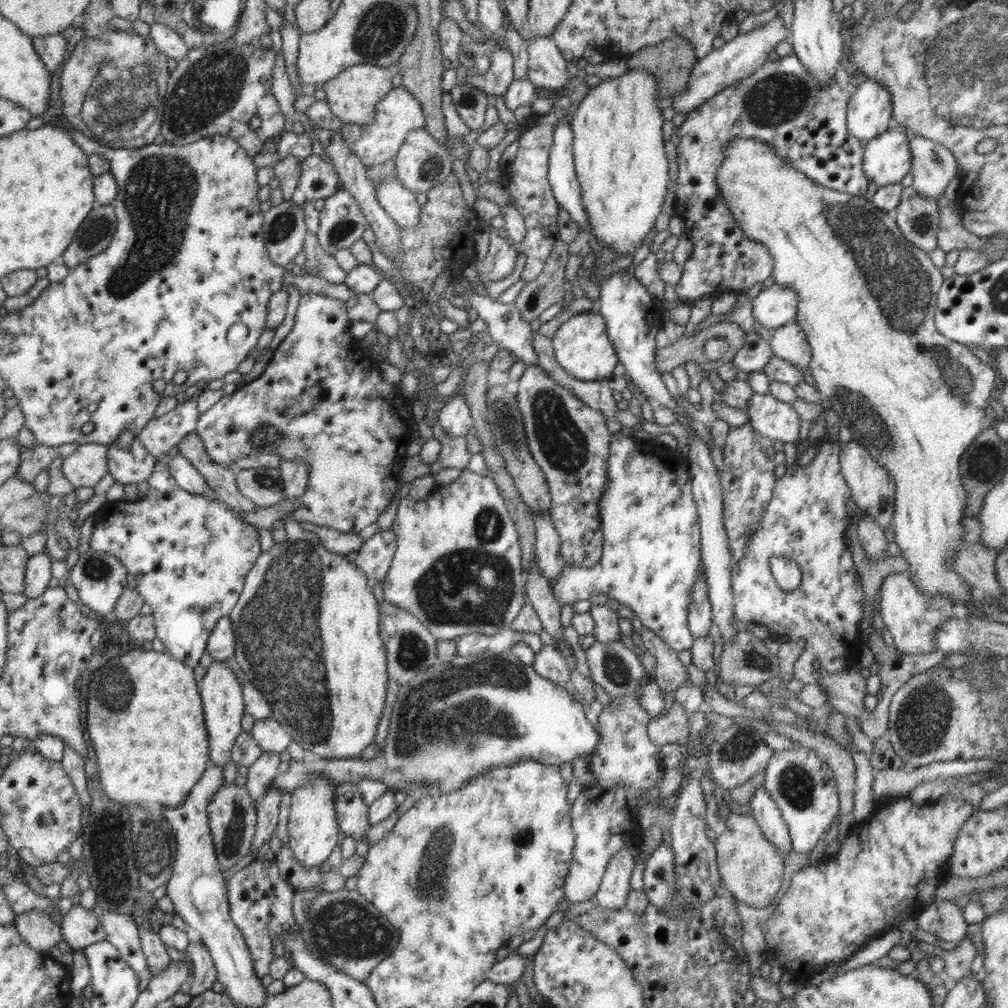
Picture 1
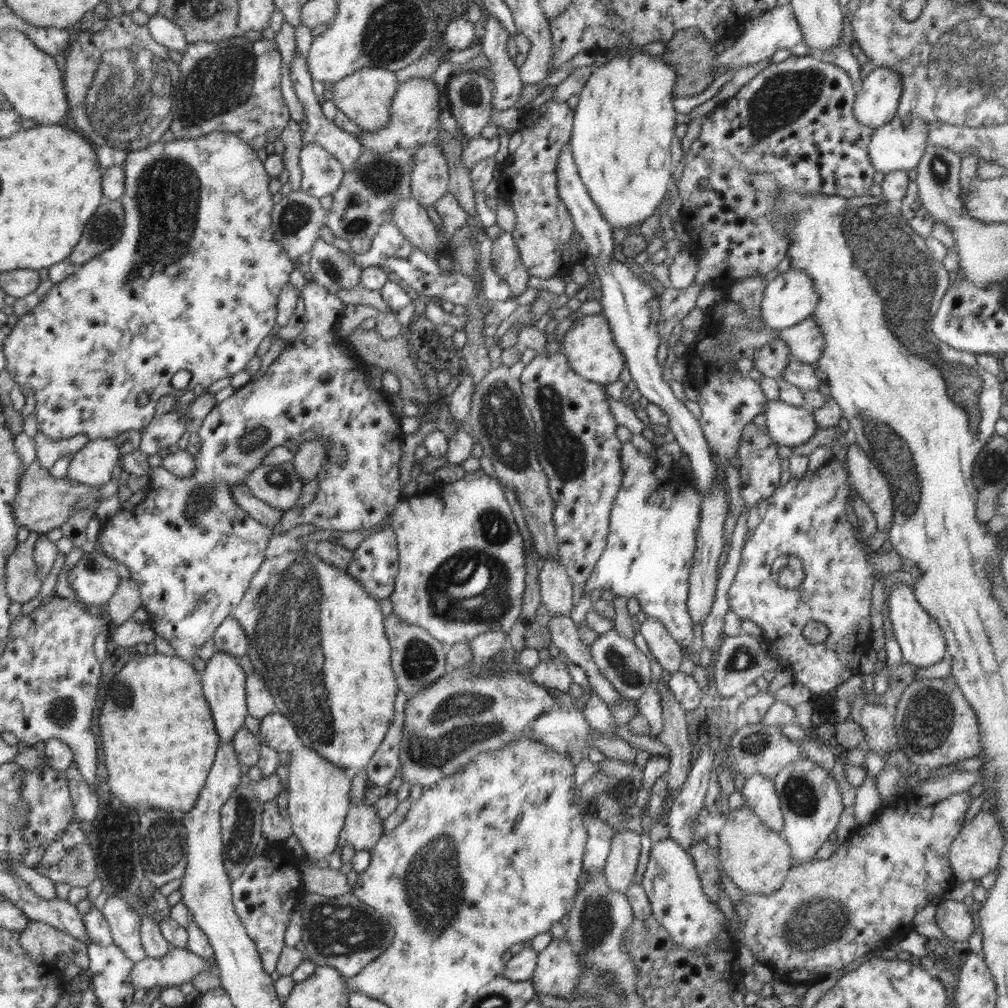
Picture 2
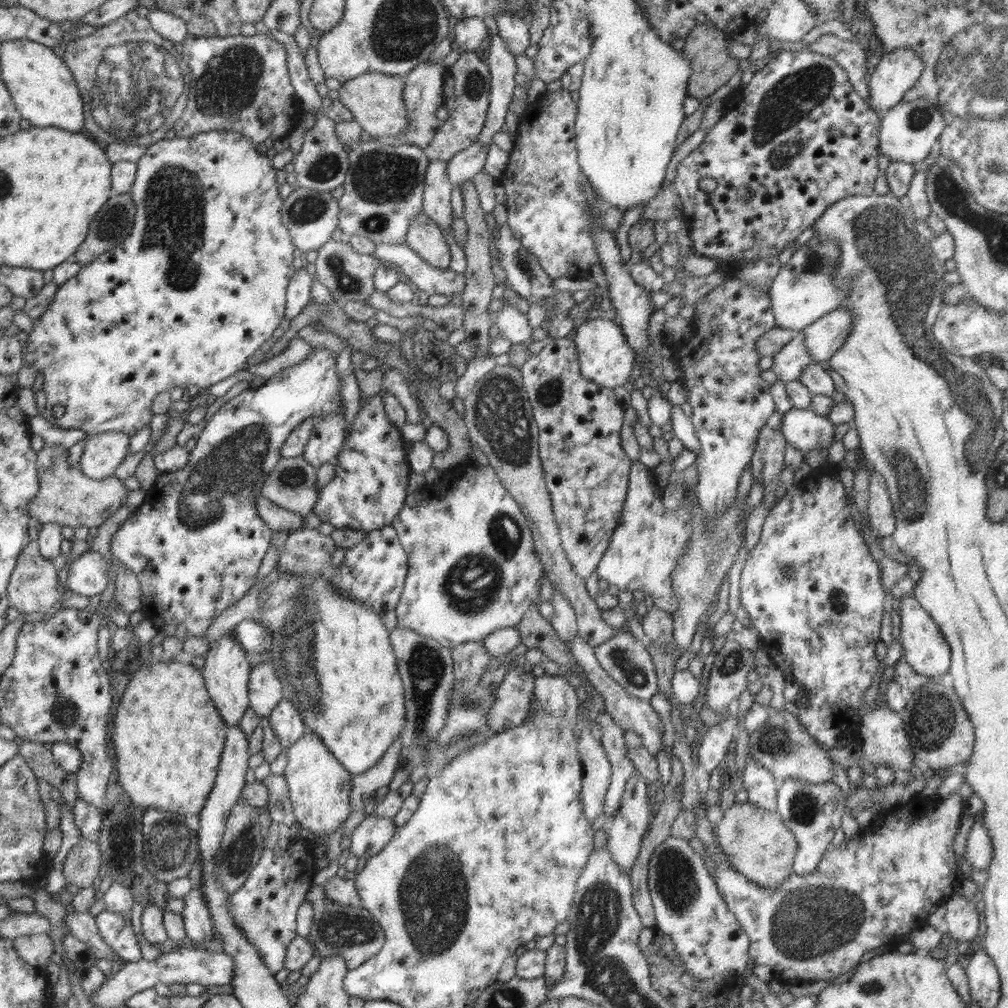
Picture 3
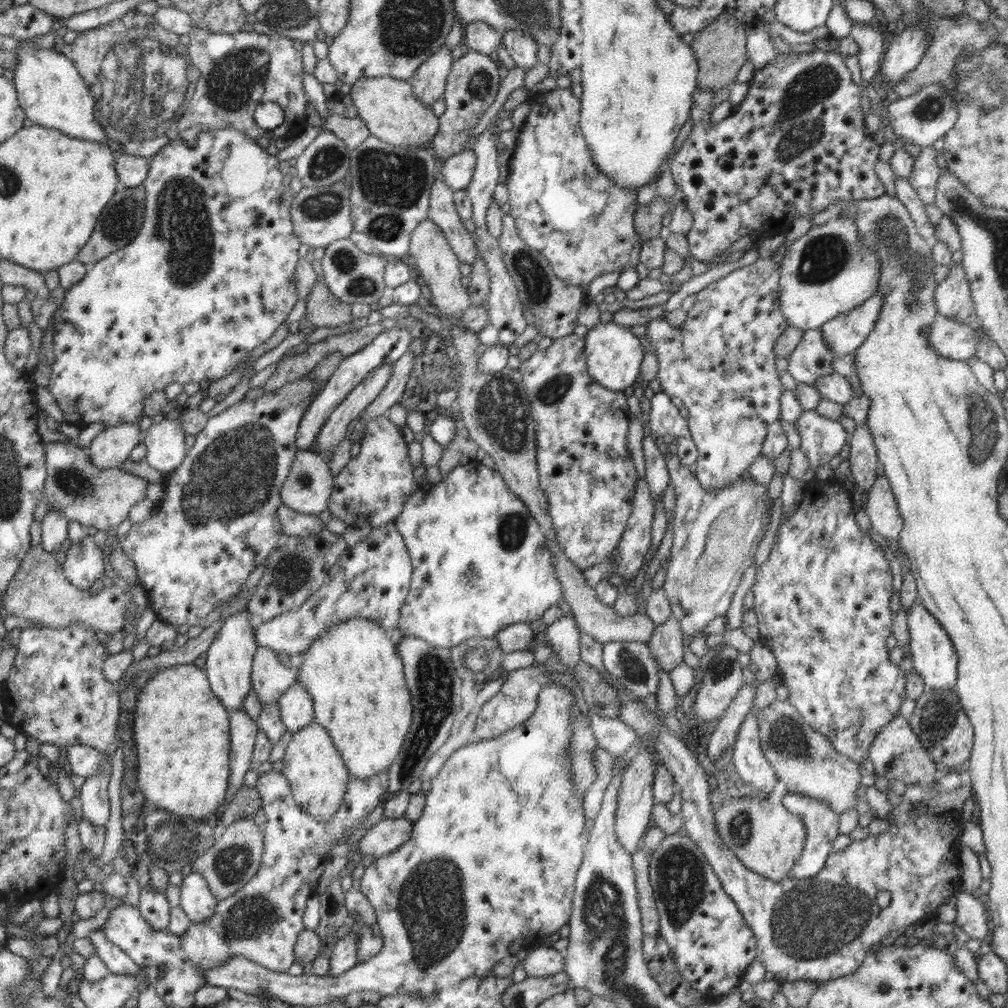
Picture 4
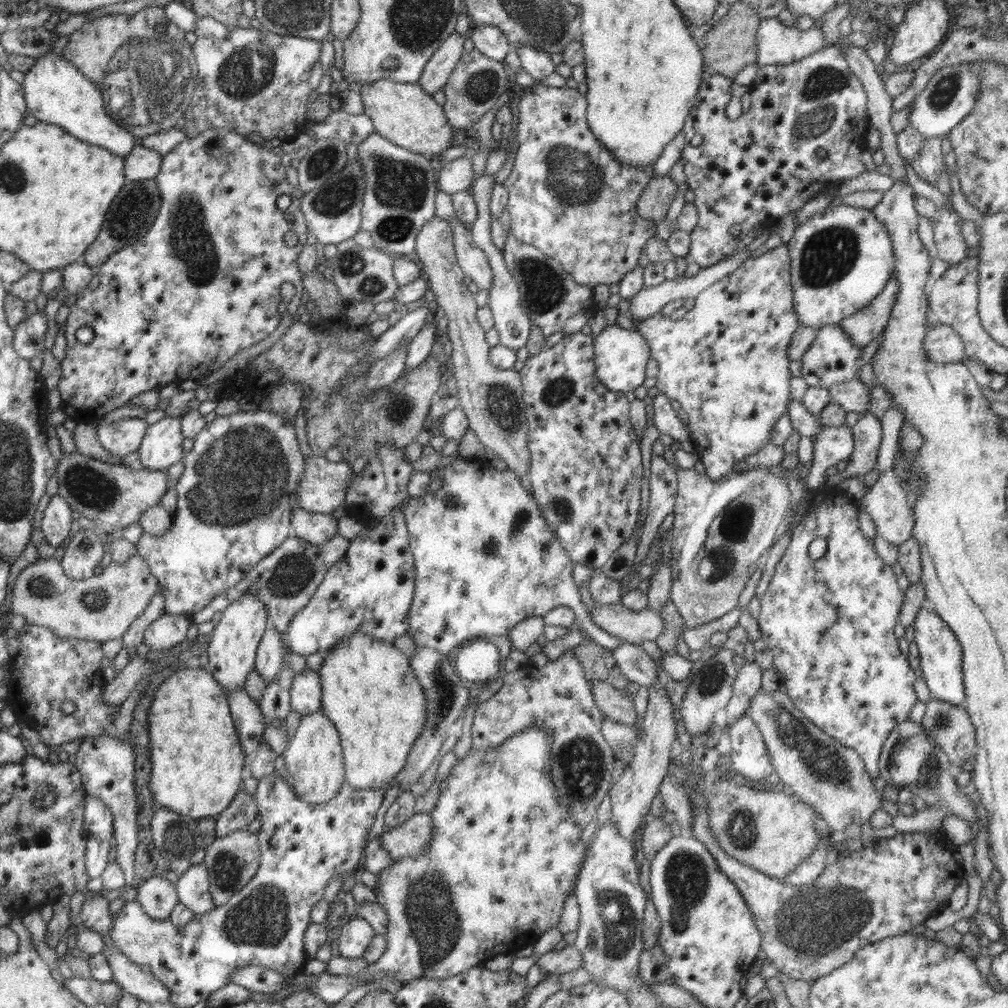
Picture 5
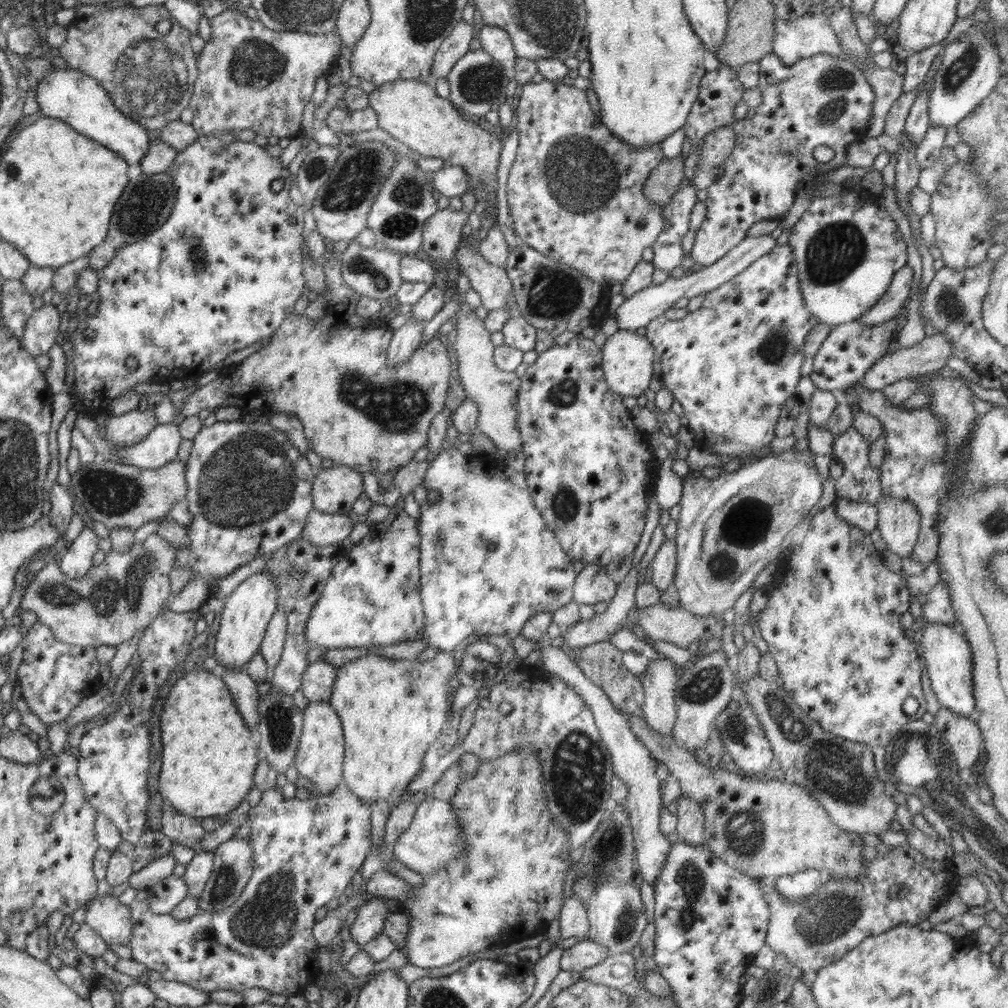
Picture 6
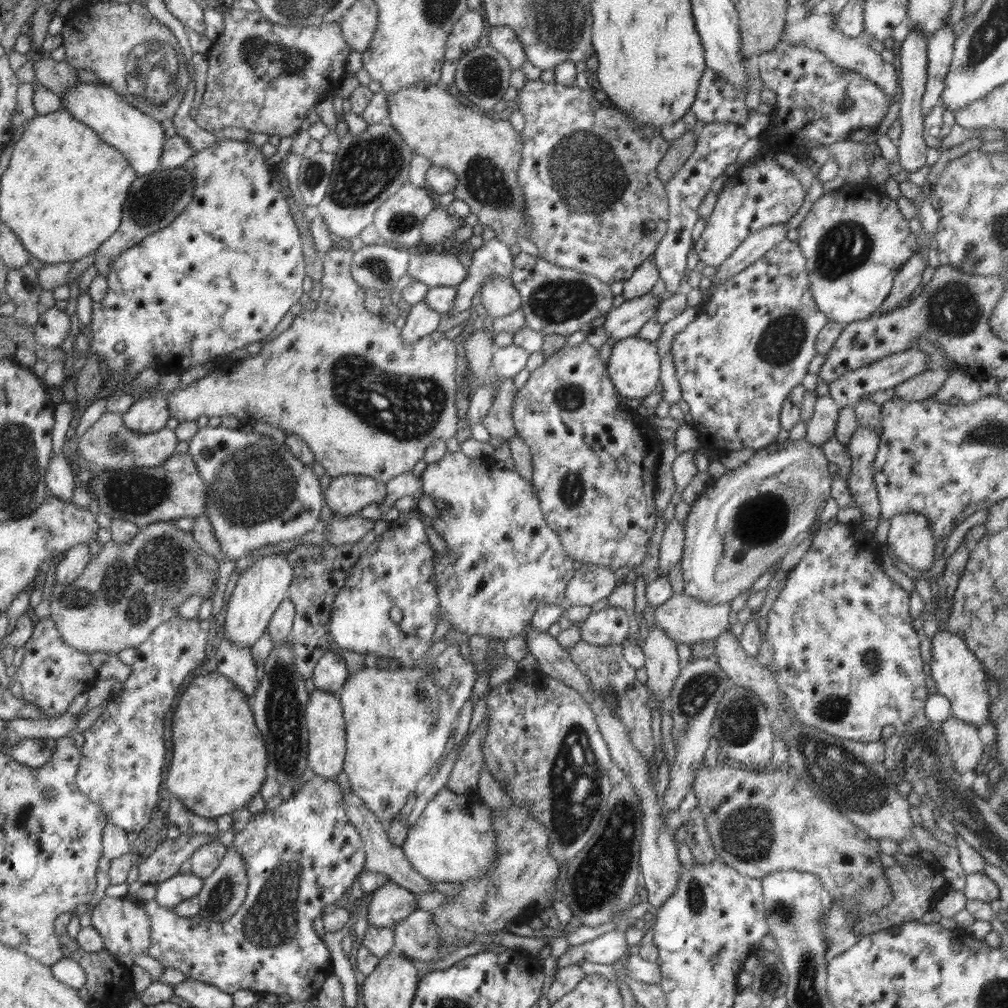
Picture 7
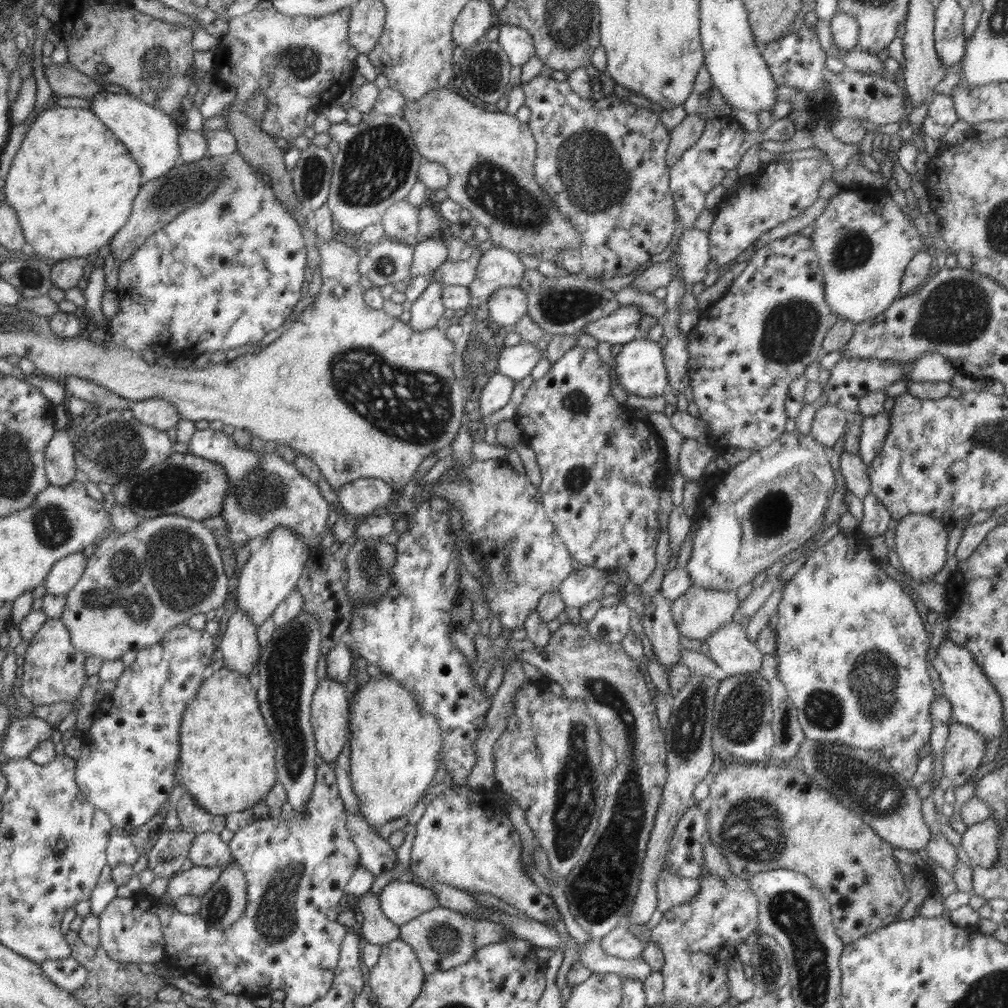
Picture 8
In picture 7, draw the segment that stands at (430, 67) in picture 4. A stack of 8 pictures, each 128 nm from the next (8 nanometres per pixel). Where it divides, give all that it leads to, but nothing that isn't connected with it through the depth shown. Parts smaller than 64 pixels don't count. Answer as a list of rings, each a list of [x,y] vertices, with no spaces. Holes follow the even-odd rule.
[[[481,7],[462,14],[448,35],[444,60],[455,62],[466,51],[477,46],[480,36],[484,34],[486,17]]]

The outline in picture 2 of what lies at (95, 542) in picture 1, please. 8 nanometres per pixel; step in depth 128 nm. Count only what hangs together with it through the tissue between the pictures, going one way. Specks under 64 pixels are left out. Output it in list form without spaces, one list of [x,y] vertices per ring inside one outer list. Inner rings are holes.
[[[307,280],[307,283],[302,289],[302,298],[305,304],[305,321],[301,324],[301,331],[294,339],[287,342],[286,348],[282,351],[279,358],[274,360],[268,371],[258,380],[246,383],[239,389],[235,389],[234,393],[220,403],[216,403],[214,408],[202,420],[200,428],[196,431],[200,437],[200,449],[198,455],[194,459],[194,475],[190,477],[177,477],[162,466],[154,467],[150,471],[150,485],[144,500],[136,505],[132,510],[120,509],[108,520],[104,520],[102,527],[96,539],[96,544],[102,545],[102,549],[106,552],[106,556],[115,559],[118,564],[123,564],[128,567],[131,579],[136,582],[139,593],[141,594],[142,607],[150,618],[146,624],[155,633],[156,636],[166,640],[174,648],[175,655],[185,661],[191,661],[196,656],[196,650],[201,647],[206,641],[214,637],[218,626],[227,618],[231,617],[231,612],[242,601],[246,590],[250,587],[251,581],[254,579],[254,574],[260,569],[260,566],[266,560],[266,546],[268,540],[274,535],[271,527],[260,524],[254,520],[240,505],[236,503],[236,499],[232,497],[232,488],[236,488],[238,484],[244,484],[246,477],[254,468],[262,465],[262,458],[266,456],[272,448],[284,443],[302,443],[316,438],[326,442],[326,462],[322,464],[320,472],[317,474],[318,490],[315,498],[308,506],[303,507],[305,512],[306,524],[314,524],[320,529],[332,529],[335,531],[358,531],[372,530],[373,526],[380,526],[388,520],[388,516],[394,512],[396,505],[403,497],[402,482],[400,482],[400,457],[402,456],[401,446],[404,443],[404,434],[400,427],[400,418],[394,416],[394,412],[390,412],[390,400],[387,397],[387,391],[378,390],[370,384],[370,376],[366,374],[367,364],[360,362],[360,356],[354,354],[354,350],[350,348],[350,344],[346,337],[338,335],[338,324],[340,324],[340,316],[344,311],[344,304],[338,296],[332,294],[326,287],[312,280]]]

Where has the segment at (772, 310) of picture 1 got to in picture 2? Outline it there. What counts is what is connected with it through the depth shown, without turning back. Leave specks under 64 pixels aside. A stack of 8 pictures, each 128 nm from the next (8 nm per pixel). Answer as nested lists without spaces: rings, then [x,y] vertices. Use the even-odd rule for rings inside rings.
[[[790,267],[766,285],[761,302],[761,315],[766,328],[782,330],[810,318],[816,306],[818,306],[818,293],[814,290],[814,279],[810,279],[806,271]]]

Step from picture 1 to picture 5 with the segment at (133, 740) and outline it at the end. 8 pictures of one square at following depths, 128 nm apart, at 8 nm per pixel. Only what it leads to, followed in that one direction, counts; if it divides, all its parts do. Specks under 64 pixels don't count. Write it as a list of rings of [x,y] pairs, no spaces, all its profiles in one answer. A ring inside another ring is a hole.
[[[195,663],[174,671],[160,685],[148,714],[152,797],[162,808],[197,820],[204,816],[220,814],[238,792],[242,772],[247,765],[240,737],[232,720],[227,693],[212,674]]]

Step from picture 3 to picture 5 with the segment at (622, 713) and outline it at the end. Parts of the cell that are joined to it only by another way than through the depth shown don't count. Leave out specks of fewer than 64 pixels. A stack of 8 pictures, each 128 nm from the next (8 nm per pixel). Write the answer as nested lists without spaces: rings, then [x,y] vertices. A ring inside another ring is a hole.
[[[685,750],[671,759],[673,766],[690,773],[690,778],[683,780],[688,797],[694,805],[694,824],[691,836],[702,842],[712,853],[718,868],[728,875],[736,884],[742,898],[754,913],[758,929],[762,933],[761,955],[771,962],[778,972],[800,980],[816,980],[829,975],[856,956],[866,944],[877,943],[882,938],[902,935],[902,933],[918,931],[922,924],[937,914],[947,902],[950,894],[963,881],[966,872],[952,856],[953,848],[942,832],[897,832],[894,838],[873,840],[868,848],[848,852],[842,858],[829,860],[815,883],[810,886],[795,887],[784,884],[782,880],[766,876],[762,872],[746,866],[734,858],[730,858],[719,848],[710,828],[708,828],[708,808],[704,796],[698,792],[694,765],[697,764],[691,750]]]

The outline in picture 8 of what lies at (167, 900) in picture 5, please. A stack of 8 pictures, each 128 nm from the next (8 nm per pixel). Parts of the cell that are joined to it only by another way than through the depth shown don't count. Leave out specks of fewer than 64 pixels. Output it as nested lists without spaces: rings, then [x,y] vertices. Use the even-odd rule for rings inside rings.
[[[193,865],[191,869],[180,871],[169,877],[168,892],[172,900],[180,896],[192,895],[201,897],[208,892],[216,882],[225,866],[203,867]]]

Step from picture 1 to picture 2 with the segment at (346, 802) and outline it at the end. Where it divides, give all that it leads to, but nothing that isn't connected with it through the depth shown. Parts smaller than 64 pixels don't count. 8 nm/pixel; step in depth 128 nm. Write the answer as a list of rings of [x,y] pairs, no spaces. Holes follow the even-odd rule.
[[[365,803],[357,806],[350,804],[343,830],[348,835],[347,844],[356,851],[369,851],[385,835],[382,819],[376,814],[376,809]]]

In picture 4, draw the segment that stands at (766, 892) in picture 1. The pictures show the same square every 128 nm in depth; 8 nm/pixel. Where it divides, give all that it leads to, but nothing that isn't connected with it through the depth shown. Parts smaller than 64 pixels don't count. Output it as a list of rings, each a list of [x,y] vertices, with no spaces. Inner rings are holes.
[[[732,797],[720,804],[714,822],[723,844],[740,859],[746,868],[770,880],[789,878],[792,868],[805,846],[806,825],[800,815],[794,815],[786,806],[772,804],[768,798]]]

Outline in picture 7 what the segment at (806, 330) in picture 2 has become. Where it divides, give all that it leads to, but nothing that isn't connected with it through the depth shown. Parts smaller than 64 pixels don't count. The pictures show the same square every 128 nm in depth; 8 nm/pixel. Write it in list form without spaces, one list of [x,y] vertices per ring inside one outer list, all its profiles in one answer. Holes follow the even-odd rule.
[[[912,255],[896,273],[894,286],[876,314],[893,311],[896,307],[906,303],[914,289],[923,282],[922,273],[926,267],[927,261],[921,255]]]

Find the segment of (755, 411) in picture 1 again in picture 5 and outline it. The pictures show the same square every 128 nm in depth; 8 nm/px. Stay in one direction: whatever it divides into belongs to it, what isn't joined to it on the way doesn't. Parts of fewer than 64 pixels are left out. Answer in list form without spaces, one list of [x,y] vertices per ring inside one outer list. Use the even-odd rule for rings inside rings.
[[[822,426],[814,436],[813,463],[805,478],[807,490],[815,493],[825,480],[825,472],[839,460],[848,462],[854,450],[854,439],[851,428],[842,426]]]

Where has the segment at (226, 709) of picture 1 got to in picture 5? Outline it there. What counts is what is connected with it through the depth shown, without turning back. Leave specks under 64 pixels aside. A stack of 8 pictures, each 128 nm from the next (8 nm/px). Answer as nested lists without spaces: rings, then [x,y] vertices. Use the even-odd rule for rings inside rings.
[[[242,595],[223,610],[221,622],[215,625],[210,635],[207,654],[208,665],[204,668],[220,683],[225,693],[244,687],[244,683],[255,666],[255,656],[269,622],[268,611],[258,596]]]

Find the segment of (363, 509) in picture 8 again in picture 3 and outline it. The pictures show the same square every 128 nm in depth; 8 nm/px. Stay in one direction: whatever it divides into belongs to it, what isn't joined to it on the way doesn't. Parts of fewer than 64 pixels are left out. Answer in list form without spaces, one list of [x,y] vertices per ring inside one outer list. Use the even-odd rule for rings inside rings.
[[[302,456],[281,458],[266,476],[266,482],[260,488],[261,495],[306,517],[312,514],[322,494],[316,485],[316,471],[317,468]]]

